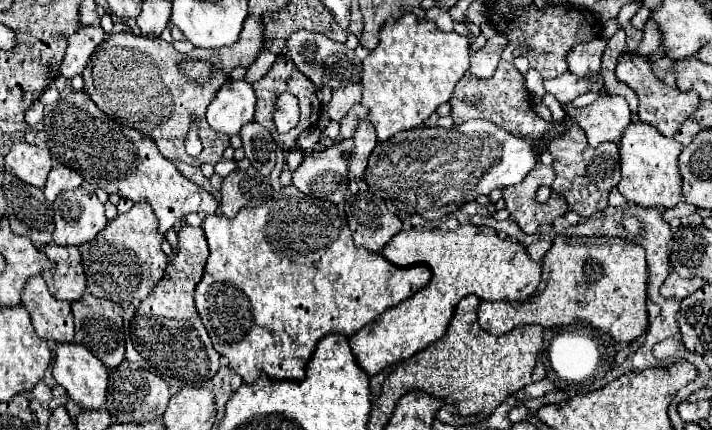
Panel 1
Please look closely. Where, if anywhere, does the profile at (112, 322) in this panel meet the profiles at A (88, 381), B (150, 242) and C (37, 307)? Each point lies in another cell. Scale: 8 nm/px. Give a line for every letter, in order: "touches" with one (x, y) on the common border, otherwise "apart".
A: touches (93, 354)
B: touches (106, 299)
C: touches (73, 321)

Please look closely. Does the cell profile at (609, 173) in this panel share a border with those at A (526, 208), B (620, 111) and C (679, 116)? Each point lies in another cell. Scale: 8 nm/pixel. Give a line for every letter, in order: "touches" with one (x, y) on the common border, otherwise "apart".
A: touches (557, 191)
B: touches (587, 140)
C: apart

